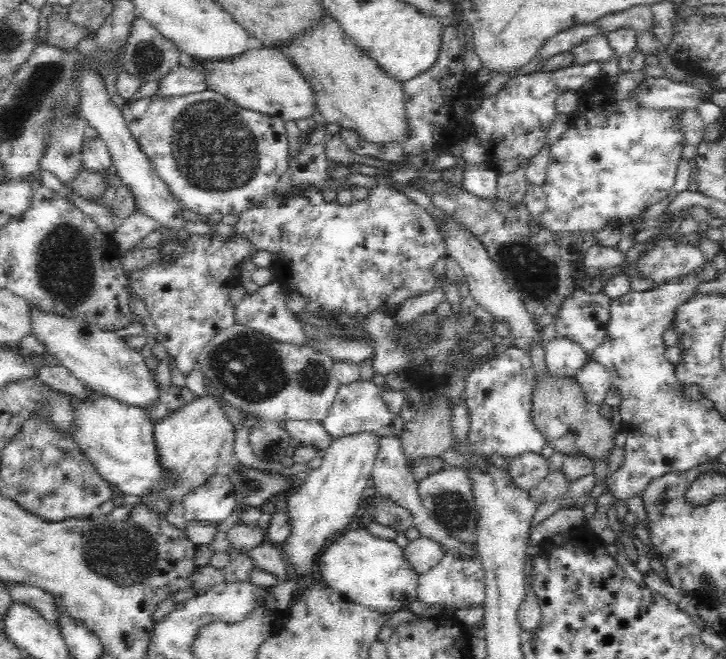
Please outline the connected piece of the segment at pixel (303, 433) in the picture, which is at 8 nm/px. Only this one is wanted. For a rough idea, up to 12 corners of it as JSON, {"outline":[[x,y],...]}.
{"outline":[[290,420],[284,427],[290,437],[321,453],[334,439],[323,422]]}

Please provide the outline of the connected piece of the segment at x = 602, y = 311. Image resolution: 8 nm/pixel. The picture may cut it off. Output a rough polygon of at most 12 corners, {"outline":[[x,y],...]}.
{"outline":[[579,287],[557,312],[556,333],[589,354],[607,333],[611,300]]}

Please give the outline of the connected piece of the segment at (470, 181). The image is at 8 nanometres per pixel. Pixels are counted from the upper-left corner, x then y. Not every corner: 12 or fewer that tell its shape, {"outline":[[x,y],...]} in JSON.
{"outline":[[484,163],[467,165],[463,189],[497,201],[498,176]]}

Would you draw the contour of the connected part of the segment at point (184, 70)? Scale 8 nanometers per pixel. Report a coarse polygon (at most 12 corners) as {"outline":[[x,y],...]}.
{"outline":[[176,67],[159,82],[158,96],[207,88],[205,74]]}

